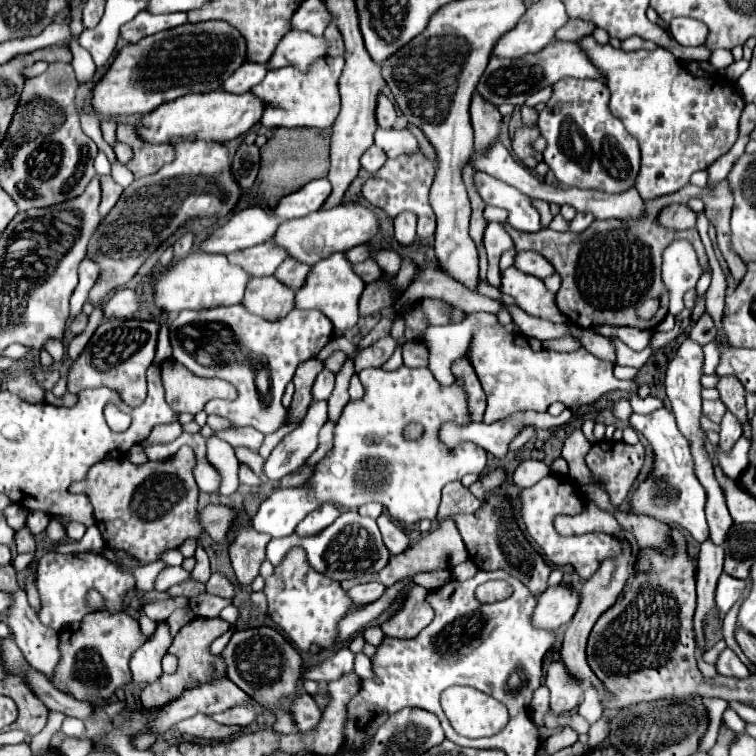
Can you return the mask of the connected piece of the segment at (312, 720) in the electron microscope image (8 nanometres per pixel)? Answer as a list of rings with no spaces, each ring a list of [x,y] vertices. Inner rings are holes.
[[[298,695],[294,697],[292,701],[292,713],[294,713],[294,719],[298,719],[298,729],[300,731],[310,731],[310,729],[316,729],[316,725],[320,723],[322,719],[322,709],[316,705],[314,697],[310,695]]]

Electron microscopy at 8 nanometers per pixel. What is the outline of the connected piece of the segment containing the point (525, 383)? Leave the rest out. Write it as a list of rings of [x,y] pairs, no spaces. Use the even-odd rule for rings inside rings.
[[[502,325],[476,329],[466,355],[488,397],[484,423],[502,421],[518,411],[528,411],[528,409],[544,413],[556,401],[564,403],[568,409],[578,409],[594,403],[604,393],[618,391],[618,389],[630,395],[630,405],[636,413],[652,413],[664,407],[664,403],[656,397],[642,399],[638,395],[634,381],[616,379],[612,373],[614,365],[594,357],[584,347],[572,353],[558,353],[550,349],[534,351],[528,343],[528,337],[522,337],[522,333],[506,331]]]

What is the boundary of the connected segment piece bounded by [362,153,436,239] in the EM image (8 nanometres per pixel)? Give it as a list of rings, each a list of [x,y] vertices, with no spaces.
[[[422,153],[418,157],[396,157],[388,159],[380,171],[376,171],[362,187],[362,195],[376,207],[384,209],[386,214],[396,217],[402,211],[412,211],[418,215],[418,237],[428,239],[434,235],[436,229],[436,217],[428,201],[428,193],[432,187],[436,175],[436,167],[432,167],[432,161],[428,161]]]

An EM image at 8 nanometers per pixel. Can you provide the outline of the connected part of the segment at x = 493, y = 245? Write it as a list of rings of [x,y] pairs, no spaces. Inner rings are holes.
[[[488,223],[486,233],[484,233],[484,247],[488,253],[488,281],[500,281],[500,267],[498,259],[500,255],[510,249],[510,235],[502,227],[502,223]]]

